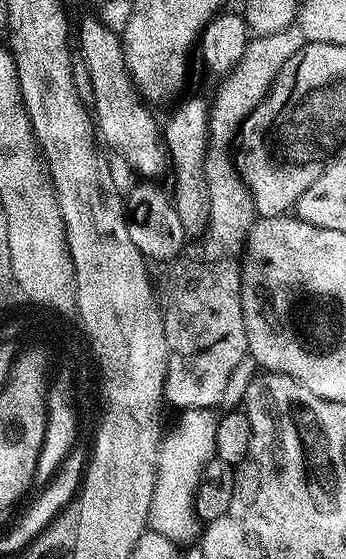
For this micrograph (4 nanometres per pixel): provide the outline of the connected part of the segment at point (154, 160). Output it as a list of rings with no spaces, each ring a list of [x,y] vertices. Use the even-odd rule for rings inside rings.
[[[100,19],[82,21],[78,27],[76,25],[76,49],[77,52],[78,49],[82,52],[79,53],[80,59],[84,67],[88,67],[88,79],[92,79],[92,116],[96,122],[96,132],[105,148],[115,158],[123,157],[136,172],[148,176],[145,178],[157,178],[154,176],[168,165],[164,133],[160,128],[160,121],[158,125],[157,119],[150,114],[149,107],[142,102],[143,94],[136,88],[134,78],[130,76],[121,36],[113,33]]]

